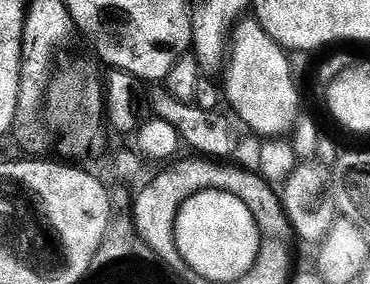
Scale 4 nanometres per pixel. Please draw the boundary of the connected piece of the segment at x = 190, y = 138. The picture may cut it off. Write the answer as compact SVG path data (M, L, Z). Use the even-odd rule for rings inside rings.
M165 94L157 100L156 115L166 120L177 132L180 143L189 148L194 148L194 153L218 162L236 161L240 167L249 170L258 163L258 152L262 141L248 128L232 110L225 112L212 112L209 108L197 108L196 103L185 104L176 100L172 94ZM237 159L237 160L233 160Z

